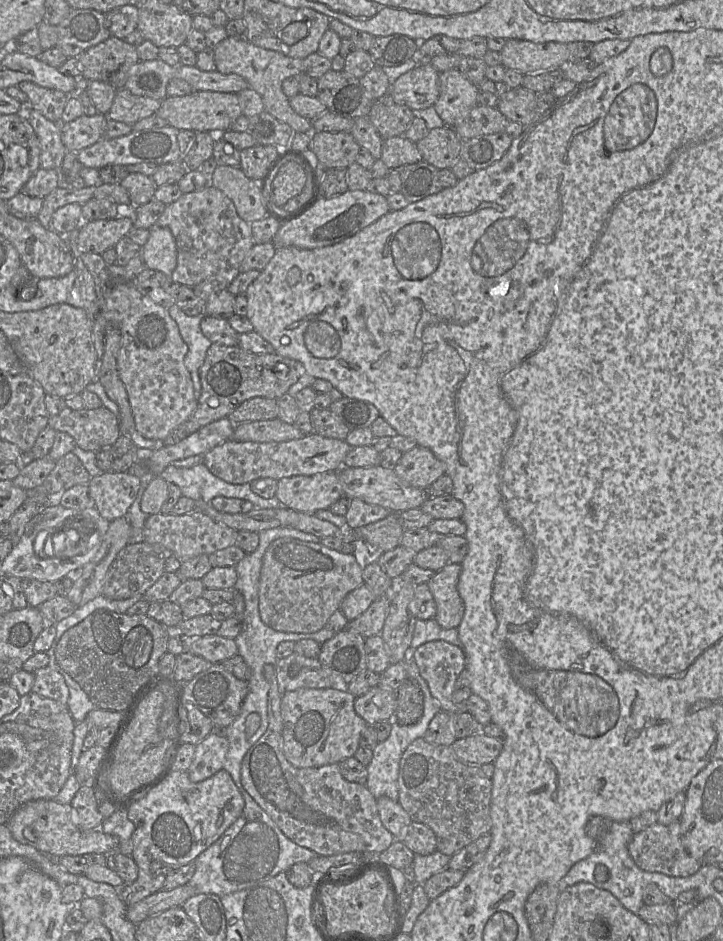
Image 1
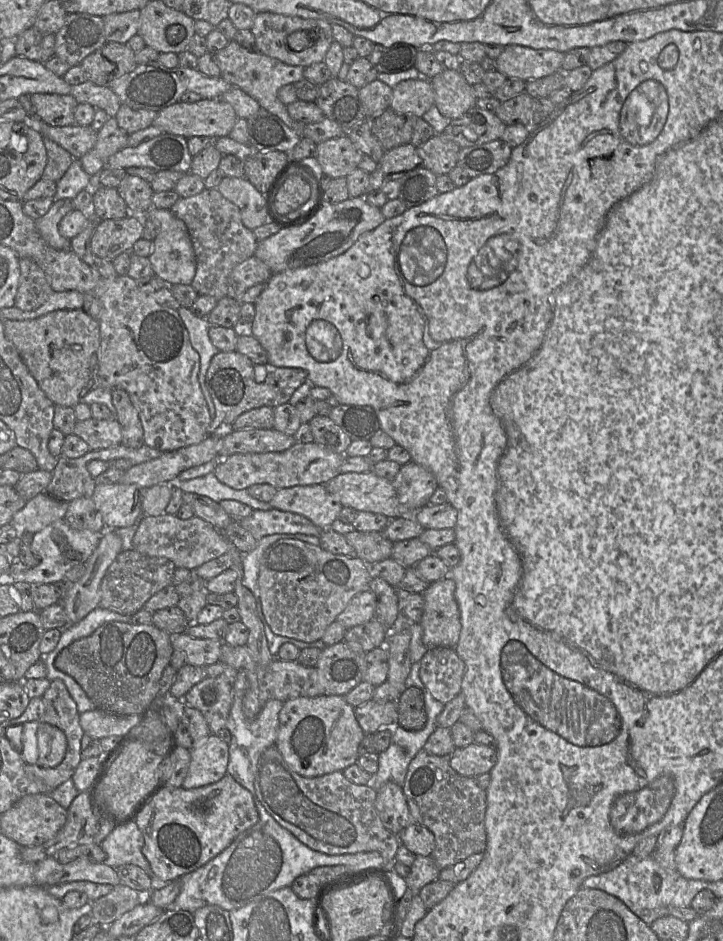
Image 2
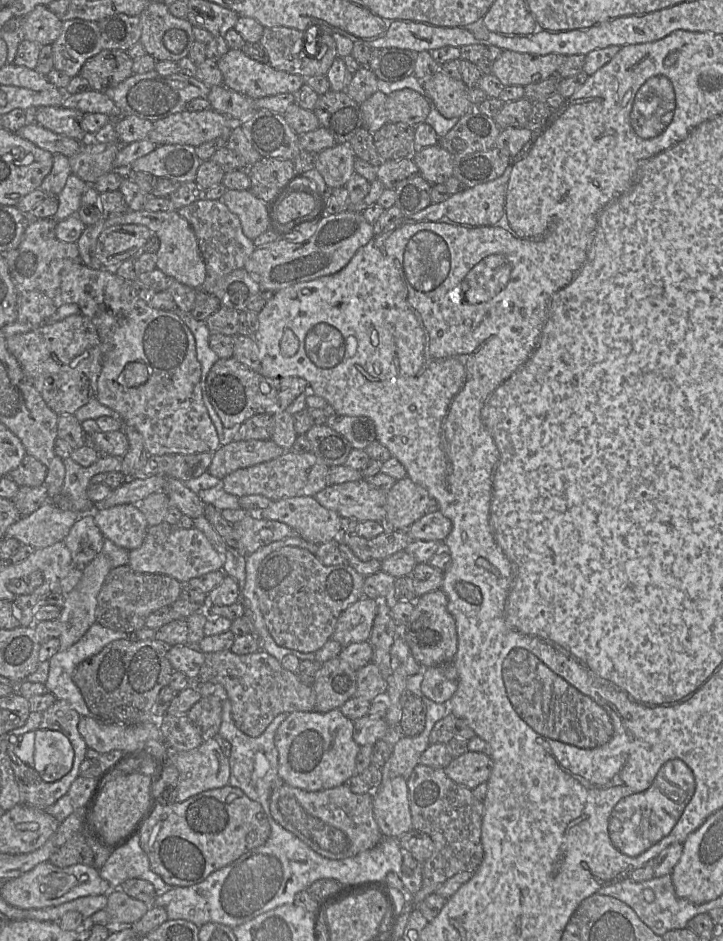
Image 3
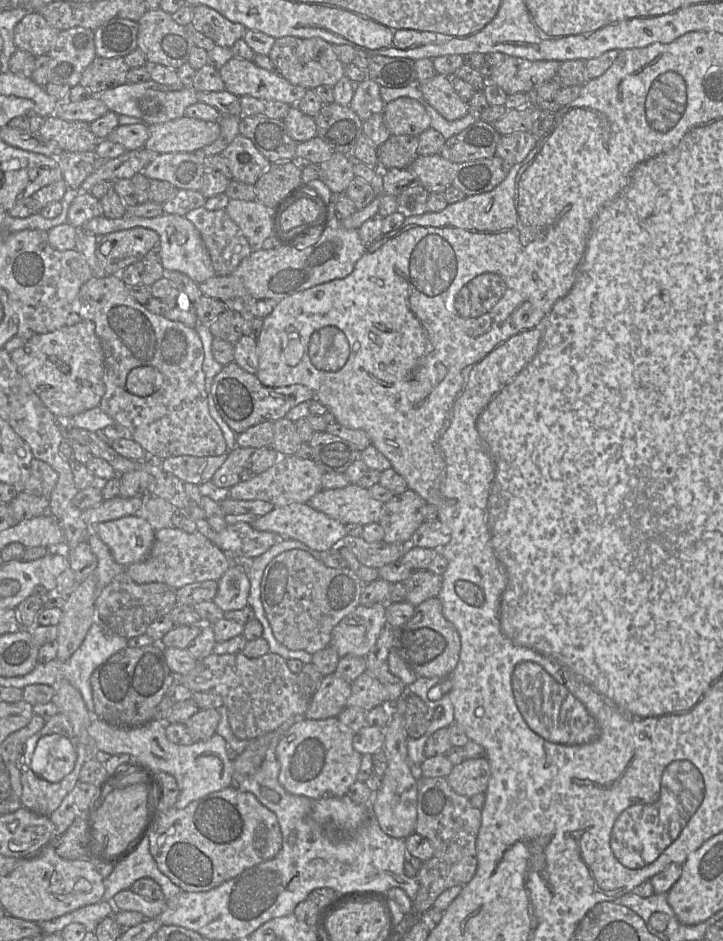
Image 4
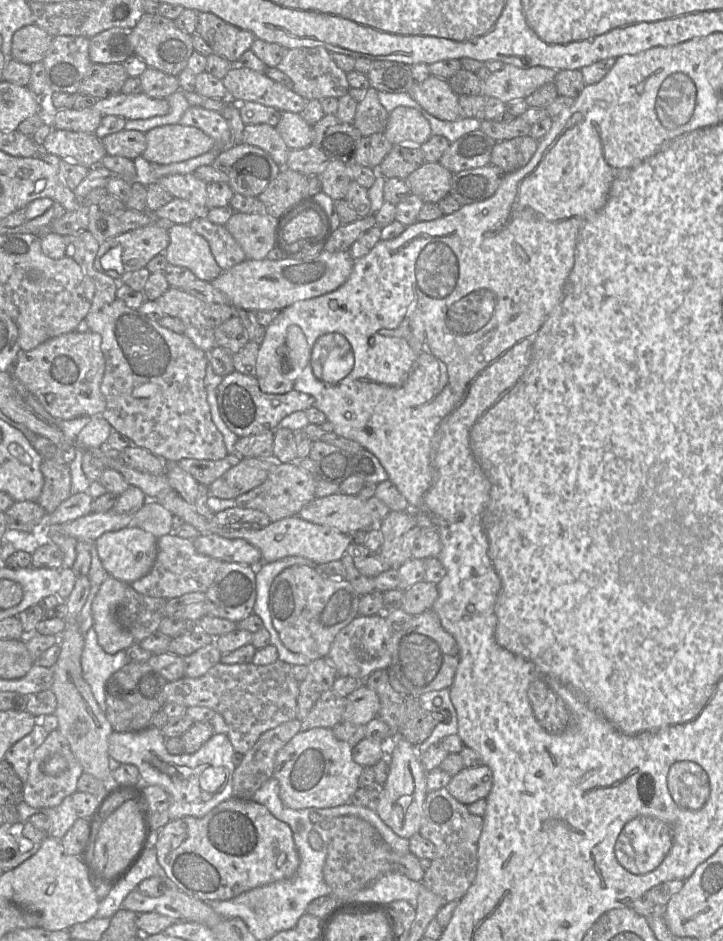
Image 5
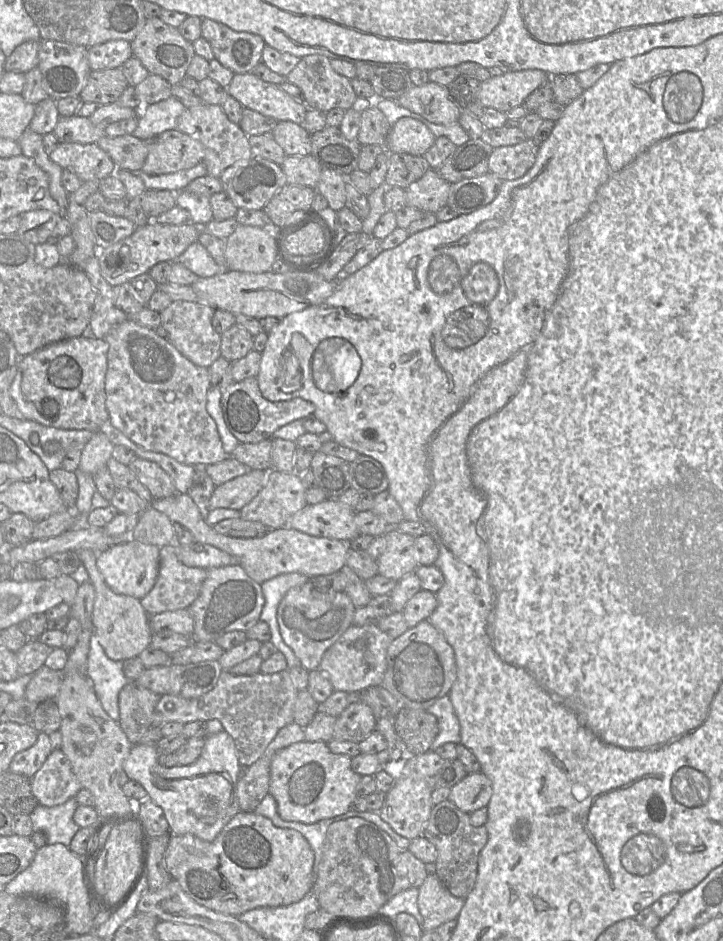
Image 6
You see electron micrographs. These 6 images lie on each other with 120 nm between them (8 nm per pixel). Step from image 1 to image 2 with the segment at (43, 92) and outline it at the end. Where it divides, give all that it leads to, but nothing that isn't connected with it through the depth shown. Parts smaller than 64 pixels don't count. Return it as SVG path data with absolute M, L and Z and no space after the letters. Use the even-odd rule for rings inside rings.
M31 94L30 100L38 122L53 127L64 127L75 124L75 110L78 102L71 94Z

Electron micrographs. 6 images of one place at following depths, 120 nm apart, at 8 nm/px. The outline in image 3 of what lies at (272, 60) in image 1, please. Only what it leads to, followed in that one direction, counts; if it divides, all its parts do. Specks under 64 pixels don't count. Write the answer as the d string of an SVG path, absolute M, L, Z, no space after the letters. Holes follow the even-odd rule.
M240 49L229 51L217 62L223 75L223 85L251 100L298 91L306 79L261 63Z

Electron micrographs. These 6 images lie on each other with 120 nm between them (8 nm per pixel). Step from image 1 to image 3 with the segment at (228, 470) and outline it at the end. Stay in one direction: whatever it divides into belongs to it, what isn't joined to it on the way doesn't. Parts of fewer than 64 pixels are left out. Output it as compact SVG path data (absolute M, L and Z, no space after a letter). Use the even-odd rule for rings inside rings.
M286 450L281 456L247 468L241 468L225 476L221 482L225 491L237 497L263 495L273 501L298 496L315 496L328 485L330 467L314 453L298 453Z

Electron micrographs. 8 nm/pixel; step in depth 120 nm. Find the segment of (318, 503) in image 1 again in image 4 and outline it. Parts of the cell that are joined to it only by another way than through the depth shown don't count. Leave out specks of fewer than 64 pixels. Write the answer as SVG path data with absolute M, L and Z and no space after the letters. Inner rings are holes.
M292 503L274 507L266 515L255 519L251 525L259 531L273 532L279 539L298 540L319 552L338 548L343 538L347 535L343 523L313 509L308 503Z

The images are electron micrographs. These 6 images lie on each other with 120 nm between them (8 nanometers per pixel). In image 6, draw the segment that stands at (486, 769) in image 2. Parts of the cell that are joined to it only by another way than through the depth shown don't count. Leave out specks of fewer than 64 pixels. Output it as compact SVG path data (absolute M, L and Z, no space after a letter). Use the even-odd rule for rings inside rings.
M479 771L468 773L450 789L448 800L468 814L487 807L492 796L492 782Z

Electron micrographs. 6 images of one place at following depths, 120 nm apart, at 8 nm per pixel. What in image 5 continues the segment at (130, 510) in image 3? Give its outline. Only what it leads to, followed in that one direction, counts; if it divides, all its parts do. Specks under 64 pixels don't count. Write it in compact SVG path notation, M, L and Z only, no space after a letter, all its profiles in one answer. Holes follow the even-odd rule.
M133 525L102 534L95 541L95 545L101 563L109 576L128 585L146 576L151 571L157 556L157 538Z

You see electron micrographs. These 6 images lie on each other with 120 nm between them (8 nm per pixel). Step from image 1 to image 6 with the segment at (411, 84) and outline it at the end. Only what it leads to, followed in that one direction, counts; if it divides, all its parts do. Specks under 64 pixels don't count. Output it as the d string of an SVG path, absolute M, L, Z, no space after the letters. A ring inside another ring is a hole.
M402 117L392 125L385 149L389 153L423 156L434 144L435 139L424 123L413 117Z

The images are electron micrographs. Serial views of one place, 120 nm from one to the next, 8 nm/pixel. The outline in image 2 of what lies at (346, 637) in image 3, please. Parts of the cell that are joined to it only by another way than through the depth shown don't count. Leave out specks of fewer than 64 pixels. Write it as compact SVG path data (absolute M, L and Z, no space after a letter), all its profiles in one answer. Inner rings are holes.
M365 589L350 600L336 620L348 630L367 623L375 617L375 613L375 595L369 589Z

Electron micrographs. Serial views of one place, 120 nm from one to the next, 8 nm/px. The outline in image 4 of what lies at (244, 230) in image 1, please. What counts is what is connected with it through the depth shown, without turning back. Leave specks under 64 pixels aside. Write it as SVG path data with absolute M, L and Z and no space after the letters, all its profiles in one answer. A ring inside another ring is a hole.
M200 207L185 215L199 231L216 276L230 275L249 256L252 248L227 211Z

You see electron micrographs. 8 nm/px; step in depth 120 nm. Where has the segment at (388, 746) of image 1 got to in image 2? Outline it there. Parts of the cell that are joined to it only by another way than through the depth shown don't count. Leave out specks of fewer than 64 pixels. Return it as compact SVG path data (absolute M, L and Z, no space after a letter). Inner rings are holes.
M419 663L411 664L410 674L407 678L407 686L414 686L421 690L425 701L427 723L422 730L415 732L407 731L398 725L392 727L392 739L390 745L387 750L378 754L378 771L375 775L372 775L372 780L370 783L370 786L377 791L389 781L403 786L410 762L419 751L424 749L427 740L437 727L437 718L444 708L444 704L435 700L428 689L422 683L419 676Z

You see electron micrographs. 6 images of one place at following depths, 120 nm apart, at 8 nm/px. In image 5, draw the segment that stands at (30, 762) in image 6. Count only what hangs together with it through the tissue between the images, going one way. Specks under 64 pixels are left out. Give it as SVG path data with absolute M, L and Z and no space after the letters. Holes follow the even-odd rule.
M39 723L24 738L13 744L5 754L5 760L13 767L16 774L25 784L29 776L29 763L36 749L45 741L48 732Z

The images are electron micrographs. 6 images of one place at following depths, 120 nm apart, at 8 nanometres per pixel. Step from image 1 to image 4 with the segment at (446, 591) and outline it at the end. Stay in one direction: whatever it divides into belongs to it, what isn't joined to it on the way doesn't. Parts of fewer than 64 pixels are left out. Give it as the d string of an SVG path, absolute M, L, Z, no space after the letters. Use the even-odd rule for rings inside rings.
M439 597L427 599L415 607L412 618L394 630L392 650L397 652L418 678L451 676L459 659L460 648L459 633L456 627L444 617Z

